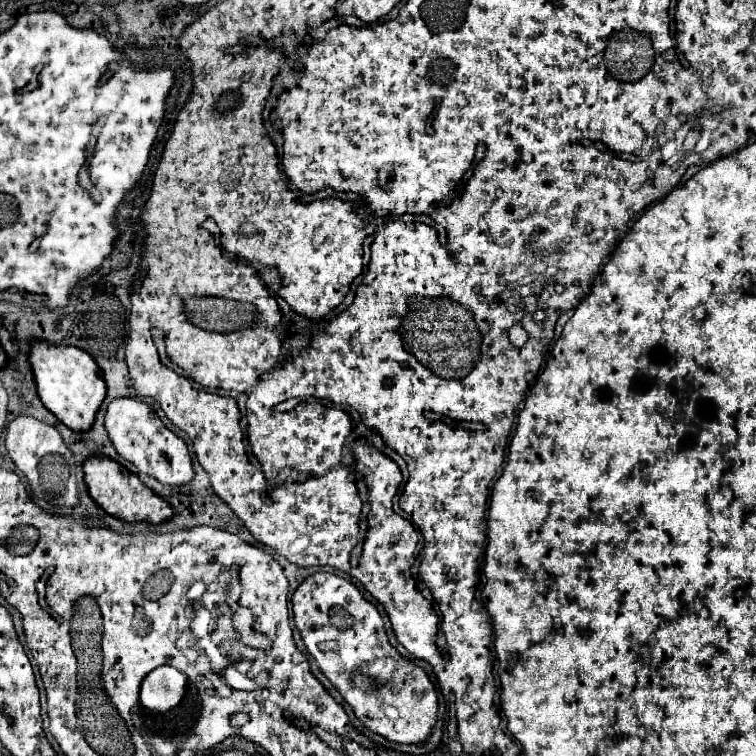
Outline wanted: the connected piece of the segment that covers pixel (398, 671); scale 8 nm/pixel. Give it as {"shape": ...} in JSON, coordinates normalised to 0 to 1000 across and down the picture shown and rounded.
{"shape":[[[418,757],[407,762],[386,788],[386,807],[389,807],[392,831],[397,833],[407,862],[415,868],[429,894],[439,902],[439,907],[450,915],[450,921],[466,934],[471,950],[484,963],[508,974],[511,979],[529,984],[550,984],[563,979],[571,960],[577,958],[577,944],[579,944],[577,910],[558,884],[548,881],[513,849],[508,823],[497,802],[481,794],[476,780],[463,767],[437,757]]]}

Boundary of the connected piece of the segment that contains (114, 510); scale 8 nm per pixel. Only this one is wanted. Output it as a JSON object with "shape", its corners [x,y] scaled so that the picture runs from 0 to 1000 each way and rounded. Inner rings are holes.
{"shape":[[[114,606],[108,614],[111,622],[111,638],[116,646],[119,659],[146,683],[153,683],[167,690],[183,690],[183,688],[196,688],[204,693],[212,693],[228,683],[228,672],[222,669],[220,661],[209,659],[198,646],[193,646],[177,624],[169,624],[169,619],[159,616],[156,611],[146,606]]]}

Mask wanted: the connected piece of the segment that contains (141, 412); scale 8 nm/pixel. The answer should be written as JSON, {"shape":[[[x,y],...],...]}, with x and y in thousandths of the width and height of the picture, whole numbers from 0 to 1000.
{"shape":[[[177,526],[148,529],[148,534],[140,542],[138,563],[153,598],[164,608],[175,611],[185,624],[225,643],[238,643],[254,635],[257,622],[243,582],[235,579],[230,571],[225,571],[193,532]]]}

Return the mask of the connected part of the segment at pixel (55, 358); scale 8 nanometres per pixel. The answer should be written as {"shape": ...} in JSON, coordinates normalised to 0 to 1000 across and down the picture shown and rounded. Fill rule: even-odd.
{"shape":[[[40,450],[37,479],[45,492],[45,505],[50,511],[50,524],[56,534],[82,556],[90,566],[108,569],[124,558],[124,550],[140,524],[140,508],[135,489],[124,474],[101,458],[63,455],[61,450]]]}

